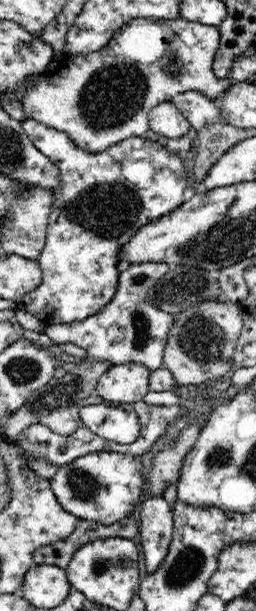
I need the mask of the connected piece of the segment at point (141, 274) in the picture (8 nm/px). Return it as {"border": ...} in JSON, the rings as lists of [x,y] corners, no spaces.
{"border":[[[152,261],[133,262],[123,267],[119,273],[120,283],[115,297],[98,315],[72,324],[47,325],[42,332],[55,344],[74,343],[83,347],[94,359],[107,361],[109,367],[136,361],[151,371],[162,368],[164,347],[174,316],[152,306],[150,300],[144,297],[168,273],[169,268],[169,264]]]}

